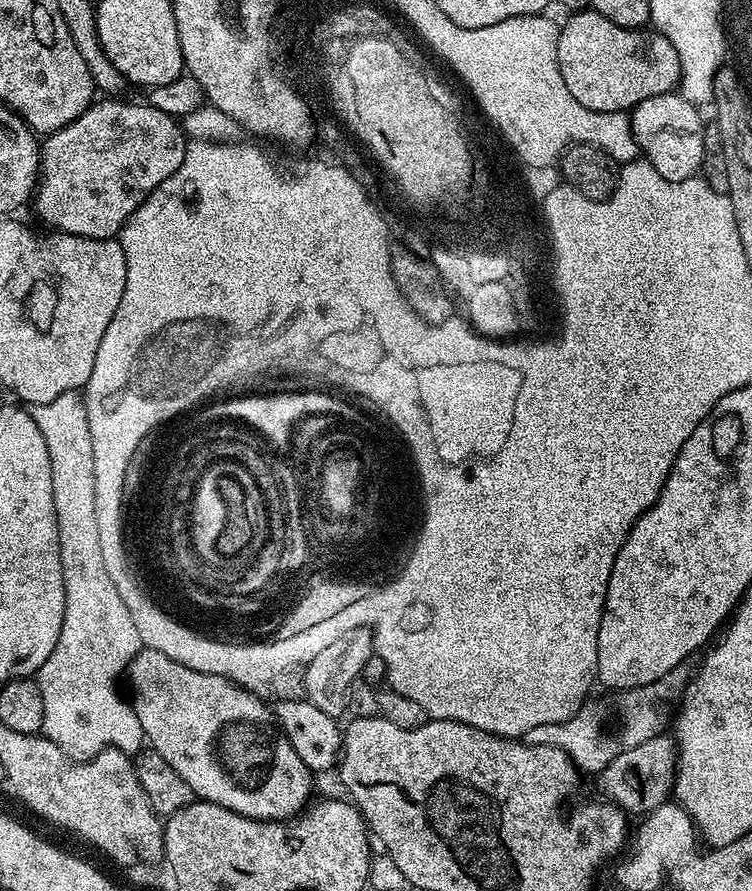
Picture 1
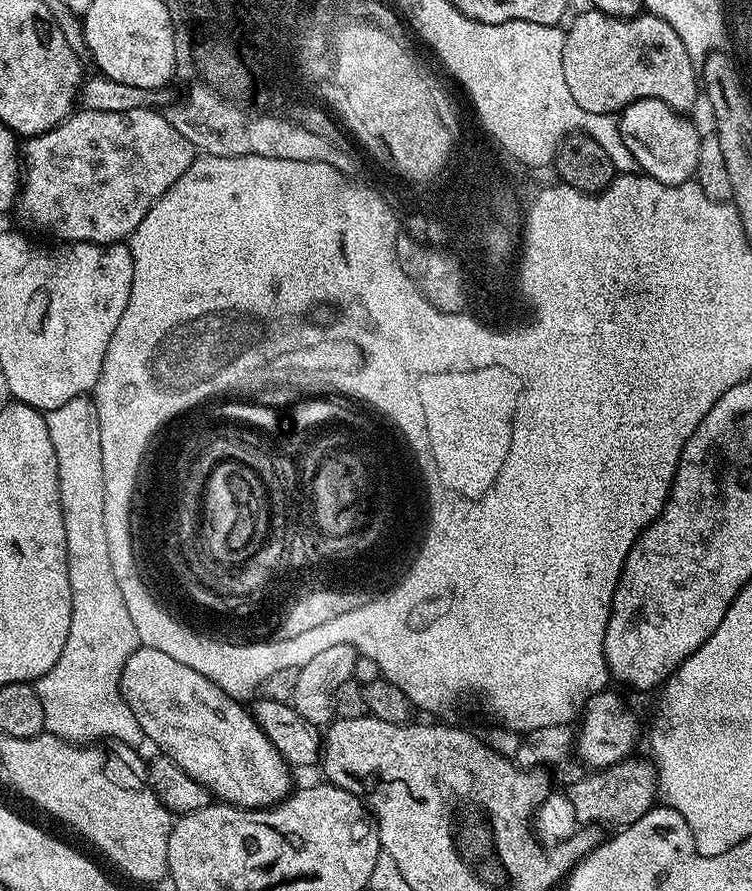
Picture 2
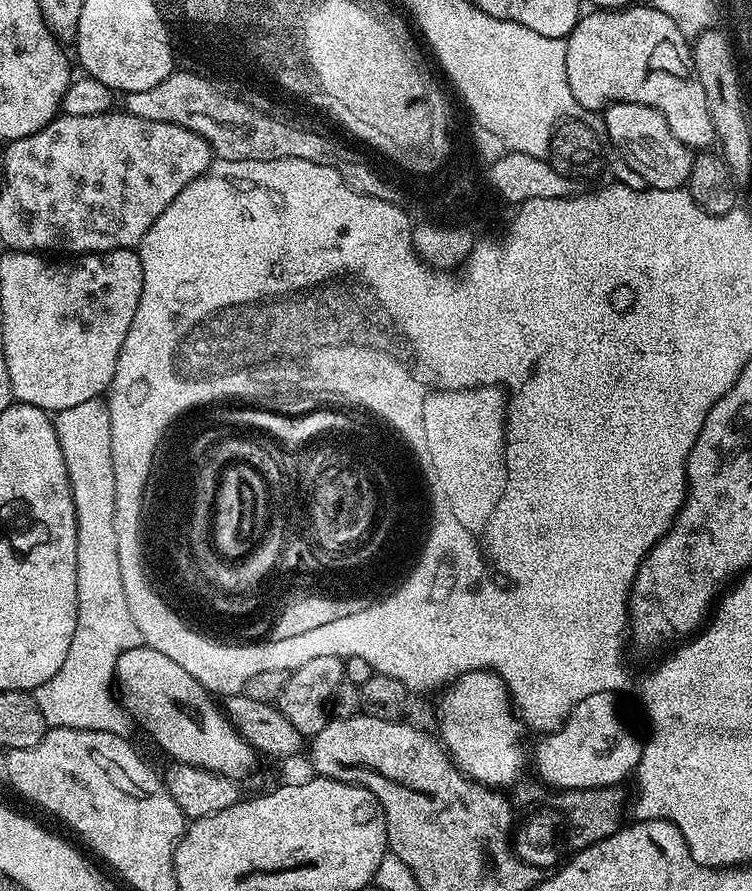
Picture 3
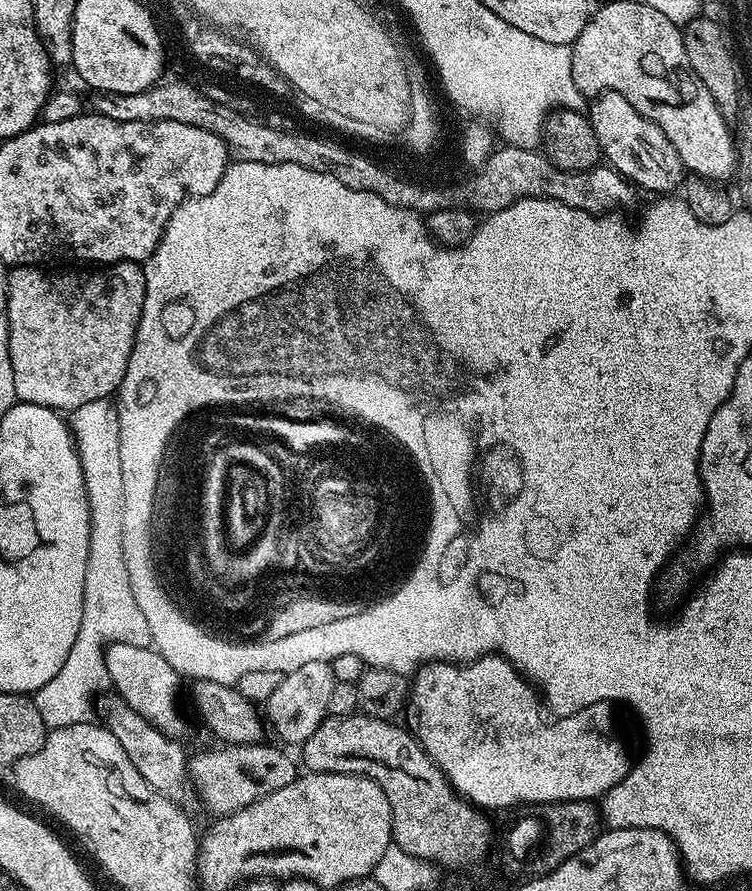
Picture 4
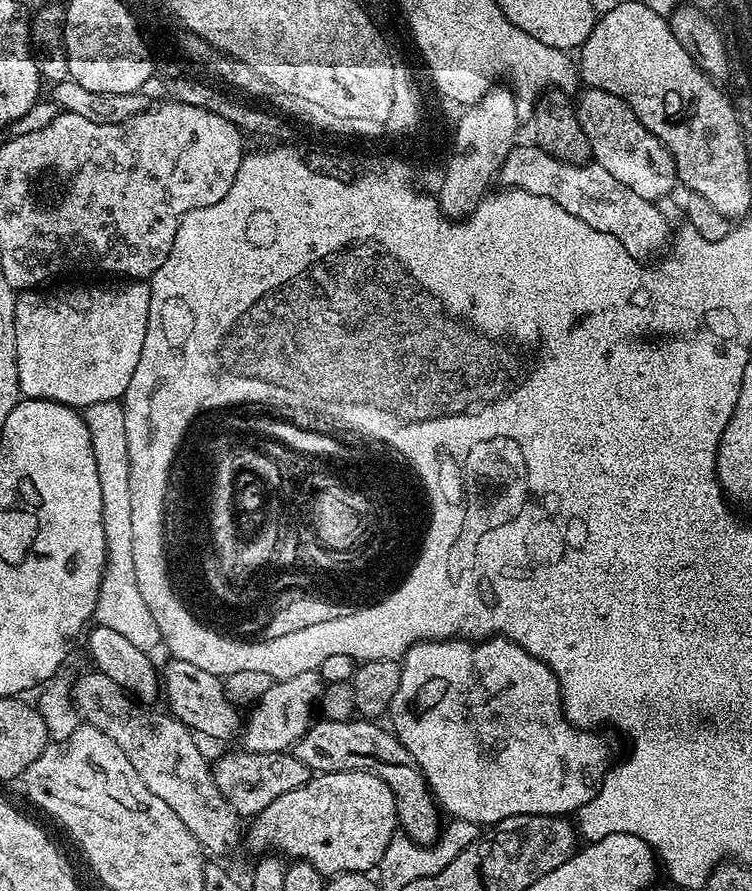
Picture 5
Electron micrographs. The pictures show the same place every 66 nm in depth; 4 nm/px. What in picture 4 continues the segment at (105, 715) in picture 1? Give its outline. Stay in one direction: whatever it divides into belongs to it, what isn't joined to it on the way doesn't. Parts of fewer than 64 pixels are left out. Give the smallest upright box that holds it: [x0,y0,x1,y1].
[34,399,152,730]

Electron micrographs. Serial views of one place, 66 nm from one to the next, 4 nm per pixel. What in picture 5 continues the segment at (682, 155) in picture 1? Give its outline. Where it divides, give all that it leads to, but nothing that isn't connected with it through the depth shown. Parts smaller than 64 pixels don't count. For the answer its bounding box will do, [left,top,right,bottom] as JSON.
[578,87,678,201]

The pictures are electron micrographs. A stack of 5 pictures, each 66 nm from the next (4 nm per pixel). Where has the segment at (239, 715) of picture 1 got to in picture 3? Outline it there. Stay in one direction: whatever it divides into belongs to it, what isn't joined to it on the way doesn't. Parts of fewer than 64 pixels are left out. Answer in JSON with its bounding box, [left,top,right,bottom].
[114,646,258,782]

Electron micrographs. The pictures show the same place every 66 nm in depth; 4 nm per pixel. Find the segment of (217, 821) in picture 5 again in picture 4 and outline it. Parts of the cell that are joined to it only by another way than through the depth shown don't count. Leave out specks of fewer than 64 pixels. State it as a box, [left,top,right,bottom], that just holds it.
[94,690,190,802]

